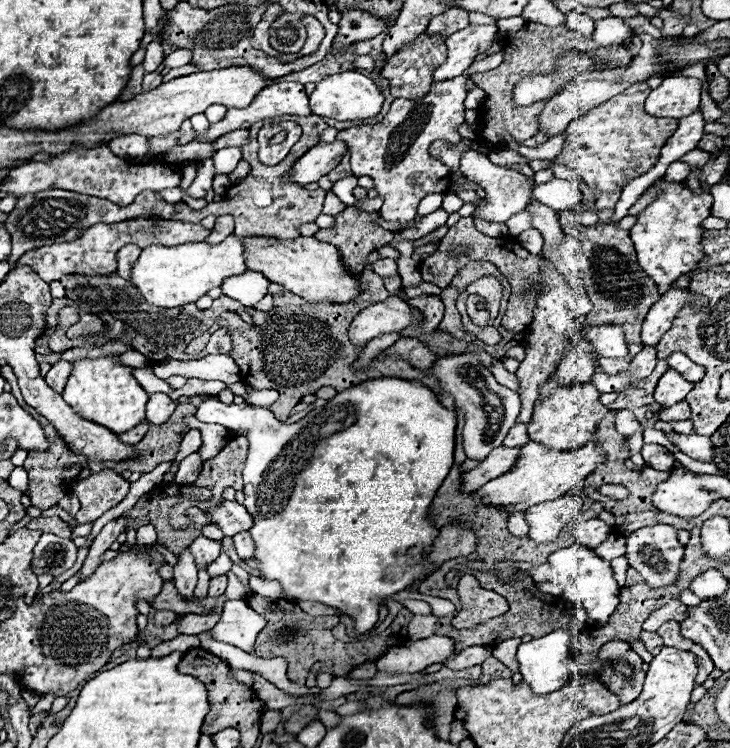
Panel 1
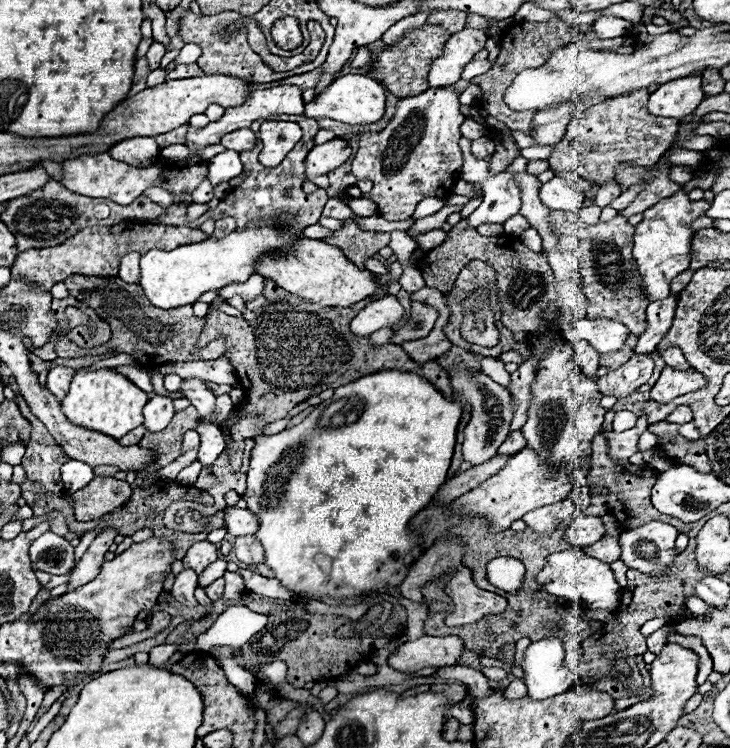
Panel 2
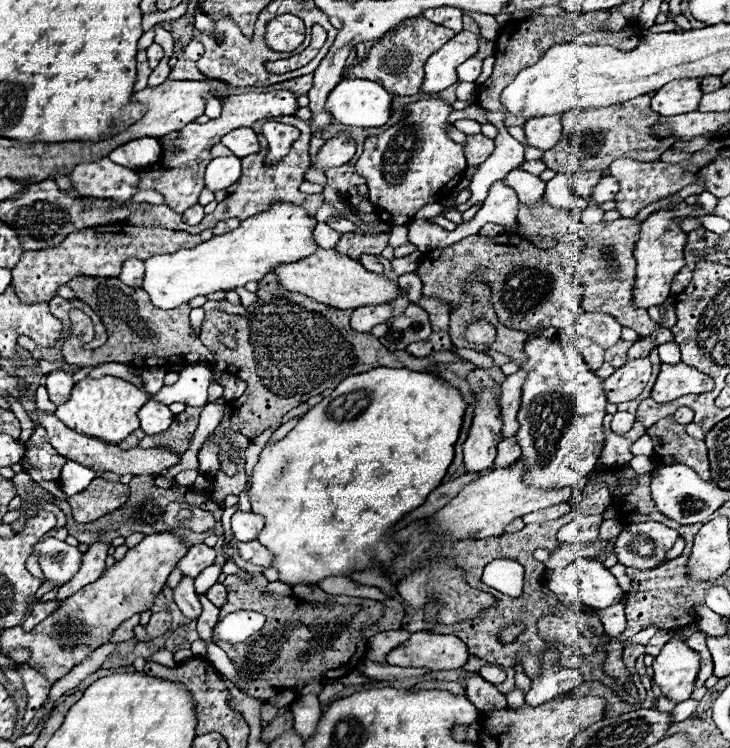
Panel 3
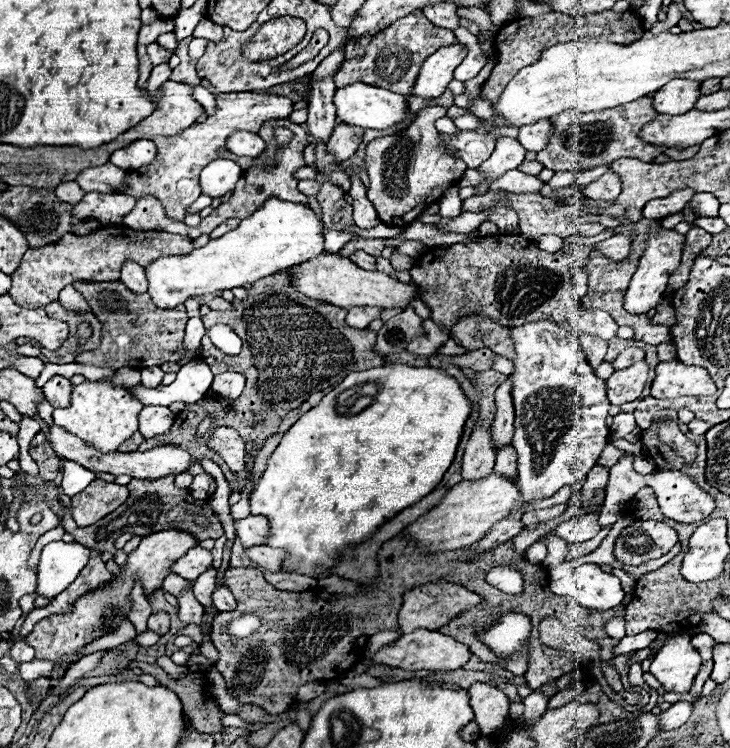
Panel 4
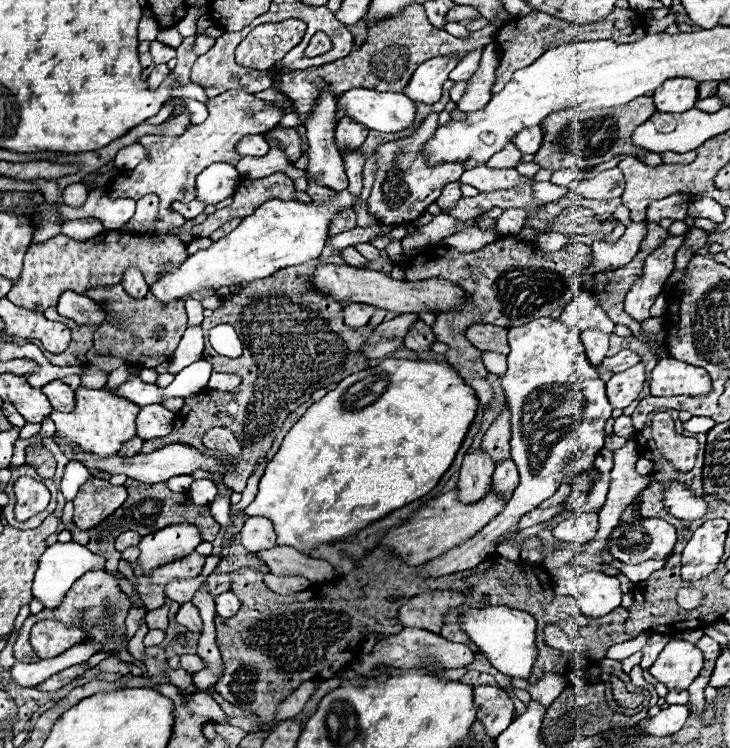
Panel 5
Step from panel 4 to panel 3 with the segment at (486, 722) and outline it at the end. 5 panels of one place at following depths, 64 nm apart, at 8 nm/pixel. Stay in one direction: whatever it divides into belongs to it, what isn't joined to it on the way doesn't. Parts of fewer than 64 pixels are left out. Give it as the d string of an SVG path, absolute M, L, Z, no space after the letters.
M466 674L464 680L466 680L468 700L472 700L472 704L478 708L480 718L484 716L484 708L504 708L506 706L504 694L498 692L482 676L478 676L478 674Z

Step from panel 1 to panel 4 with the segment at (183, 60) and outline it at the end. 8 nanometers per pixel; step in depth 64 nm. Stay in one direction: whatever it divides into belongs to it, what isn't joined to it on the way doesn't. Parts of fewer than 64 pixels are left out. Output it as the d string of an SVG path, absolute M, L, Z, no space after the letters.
M194 38L194 40L190 42L188 54L190 54L192 60L198 60L198 58L204 54L204 50L206 50L206 40L204 40L204 38Z

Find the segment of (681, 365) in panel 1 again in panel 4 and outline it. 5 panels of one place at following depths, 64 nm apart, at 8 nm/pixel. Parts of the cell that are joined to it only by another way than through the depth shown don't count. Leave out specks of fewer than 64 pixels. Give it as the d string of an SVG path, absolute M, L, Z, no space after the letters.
M664 342L664 344L660 344L660 346L658 346L658 358L660 358L662 362L670 362L670 360L678 360L674 344L672 344L672 342Z

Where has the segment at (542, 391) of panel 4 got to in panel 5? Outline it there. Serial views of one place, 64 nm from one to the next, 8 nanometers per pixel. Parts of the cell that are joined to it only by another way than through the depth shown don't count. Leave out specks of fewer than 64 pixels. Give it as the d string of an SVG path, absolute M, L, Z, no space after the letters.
M538 318L524 326L510 328L508 330L508 342L512 352L508 354L508 372L502 378L502 388L510 406L510 422L512 422L512 460L518 466L520 472L520 484L516 486L508 508L492 524L480 532L480 536L474 536L472 540L448 550L448 554L442 554L440 558L430 560L424 566L424 574L428 576L442 576L446 572L456 572L464 568L472 568L480 564L480 560L486 560L496 552L496 546L502 536L518 532L518 520L526 512L534 510L540 502L550 498L562 484L572 484L576 476L580 476L584 470L590 470L594 464L594 458L604 448L606 438L606 420L610 418L612 404L606 398L606 382L600 380L594 366L588 364L584 344L580 340L580 330L568 328L560 320L554 318Z

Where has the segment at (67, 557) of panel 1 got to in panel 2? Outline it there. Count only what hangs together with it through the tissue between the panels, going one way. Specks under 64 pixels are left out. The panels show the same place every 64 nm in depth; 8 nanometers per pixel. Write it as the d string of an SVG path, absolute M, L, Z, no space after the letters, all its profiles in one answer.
M44 532L30 546L32 568L48 574L66 574L74 568L74 546L52 532Z

